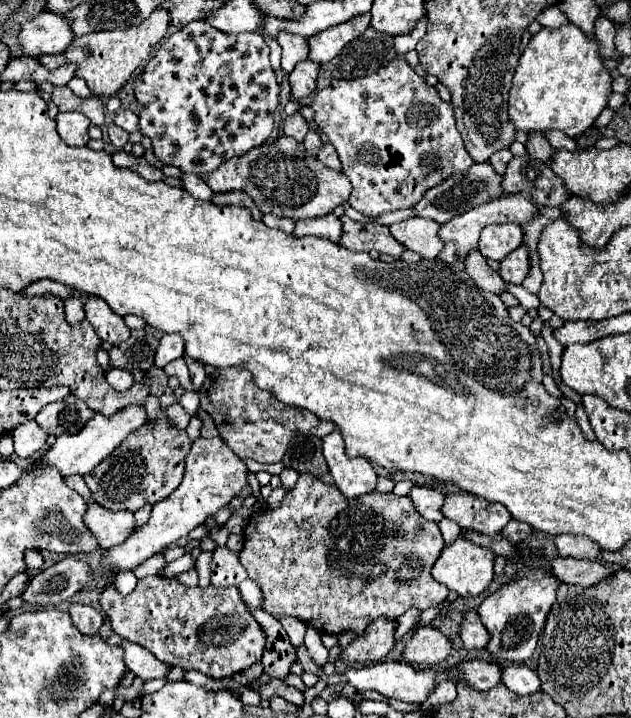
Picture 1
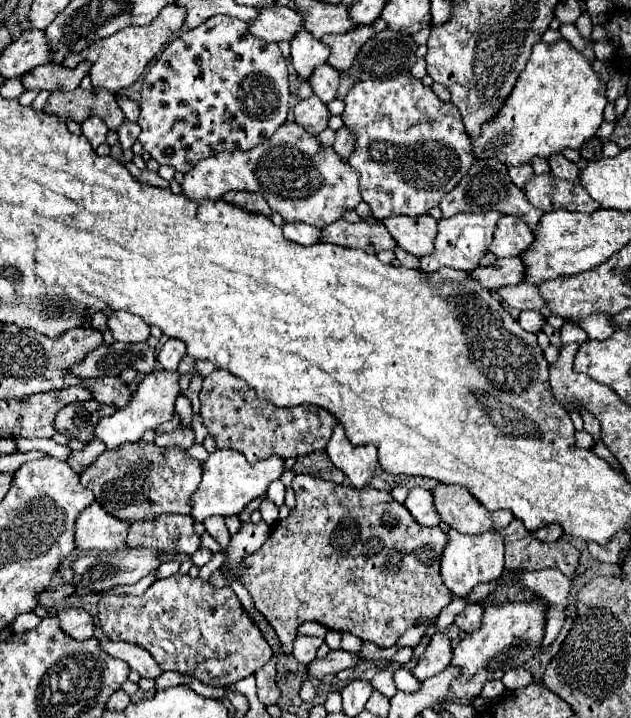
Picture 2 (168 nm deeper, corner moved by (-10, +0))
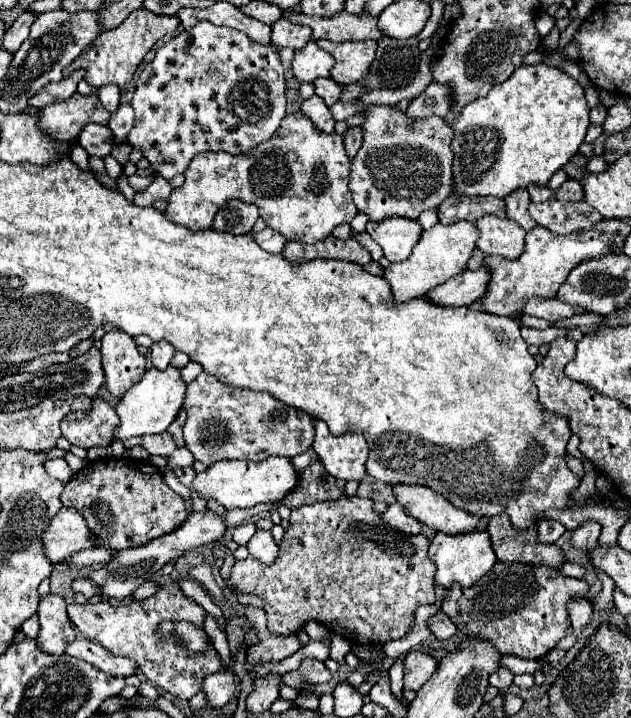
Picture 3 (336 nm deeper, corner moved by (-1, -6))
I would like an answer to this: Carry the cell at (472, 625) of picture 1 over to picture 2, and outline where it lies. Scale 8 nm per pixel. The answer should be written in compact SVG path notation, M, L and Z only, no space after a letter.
M470 604L464 608L462 614L458 614L454 618L454 624L462 630L462 632L474 632L476 628L480 628L480 618L482 618L482 606L480 604Z

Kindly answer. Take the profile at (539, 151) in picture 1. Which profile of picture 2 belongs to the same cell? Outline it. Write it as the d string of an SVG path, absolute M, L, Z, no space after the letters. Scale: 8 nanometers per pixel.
M554 156L550 160L550 170L552 170L552 176L556 176L556 178L568 180L568 182L578 182L580 180L580 166L566 160L564 156Z

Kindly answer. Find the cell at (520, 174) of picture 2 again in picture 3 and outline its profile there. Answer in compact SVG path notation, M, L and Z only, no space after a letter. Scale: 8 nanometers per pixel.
M519 188L519 190L513 190L507 198L507 218L509 220L515 220L521 228L525 230L531 230L535 226L535 220L529 216L527 212L527 206L529 206L529 194L525 188Z

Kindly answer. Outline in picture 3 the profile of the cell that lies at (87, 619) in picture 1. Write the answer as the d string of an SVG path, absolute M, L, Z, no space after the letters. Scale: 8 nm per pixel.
M49 594L39 604L41 630L37 636L39 648L47 654L63 654L67 644L75 640L75 626L67 618L67 604L63 598Z

